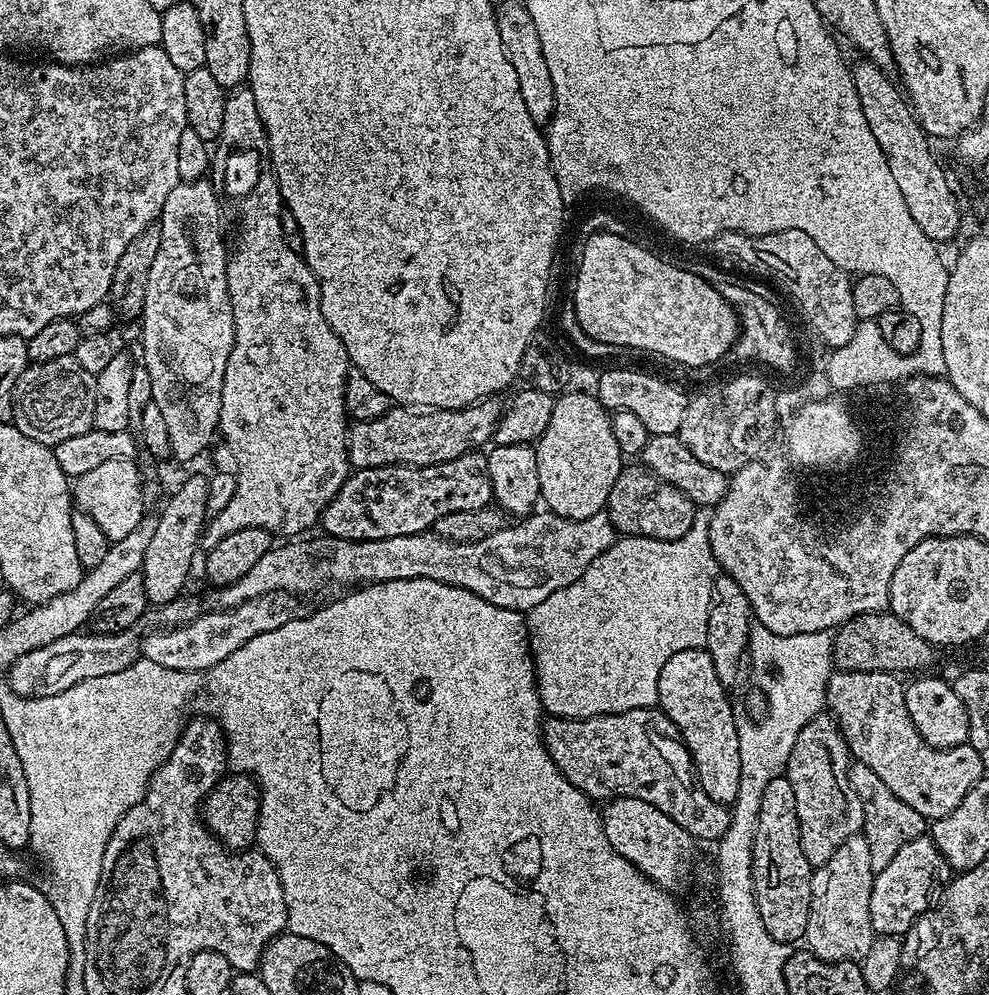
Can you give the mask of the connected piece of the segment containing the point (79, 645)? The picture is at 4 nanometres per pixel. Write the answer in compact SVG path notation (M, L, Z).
M81 630L66 634L66 638L58 638L38 650L32 650L18 662L7 669L8 684L16 698L37 700L50 698L54 694L62 694L70 690L78 682L86 682L90 678L103 678L105 674L118 674L118 670L126 670L135 660L141 659L141 637L135 631L97 632Z

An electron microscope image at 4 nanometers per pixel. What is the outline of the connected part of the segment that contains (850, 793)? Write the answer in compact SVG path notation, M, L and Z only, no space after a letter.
M831 715L815 716L802 726L798 742L794 742L794 750L790 750L786 775L790 786L794 786L802 854L806 854L814 866L826 863L846 838L857 835L864 827L862 802L860 796L854 794L854 786L850 786L849 767L848 744Z

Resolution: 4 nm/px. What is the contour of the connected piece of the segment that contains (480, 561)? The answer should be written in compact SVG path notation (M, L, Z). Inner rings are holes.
M547 510L537 511L535 514L521 519L519 522L513 523L513 526L505 526L502 530L498 530L498 534L490 534L490 538L482 538L478 542L450 542L446 538L437 536L435 531L419 532L418 534L402 534L398 538L378 538L377 540L339 540L336 536L327 534L321 535L321 540L304 540L308 538L300 538L295 542L284 542L281 546L274 546L266 554L262 554L262 559L250 569L250 574L246 574L236 584L230 584L219 589L221 609L234 608L244 603L247 600L258 598L260 595L270 594L272 591L290 592L293 594L309 594L308 592L316 592L319 588L324 588L328 583L332 584L352 584L348 586L360 586L371 583L381 584L382 582L390 582L391 580L409 580L410 578L430 578L434 582L446 582L450 586L458 586L470 590L474 594L478 594L478 598L482 598L486 602L490 602L494 606L502 606L511 612L519 612L527 614L532 607L538 606L543 599L549 598L550 594L554 594L556 590L562 590L563 587L570 586L583 573L590 562L594 562L594 558L598 558L606 550L610 550L610 546L616 539L618 533L616 527L610 522L607 511L594 514L590 518L582 518L581 520L567 520L561 516L555 516L553 512Z

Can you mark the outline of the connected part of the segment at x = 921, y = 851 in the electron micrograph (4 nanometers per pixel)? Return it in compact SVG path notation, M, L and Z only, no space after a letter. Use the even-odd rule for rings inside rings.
M925 834L914 838L914 842L906 842L906 846L894 854L886 870L875 873L872 877L870 922L873 933L876 936L903 937L904 933L912 929L912 923L928 911L928 888L935 886L939 876L947 877L949 872L949 866L931 835Z

